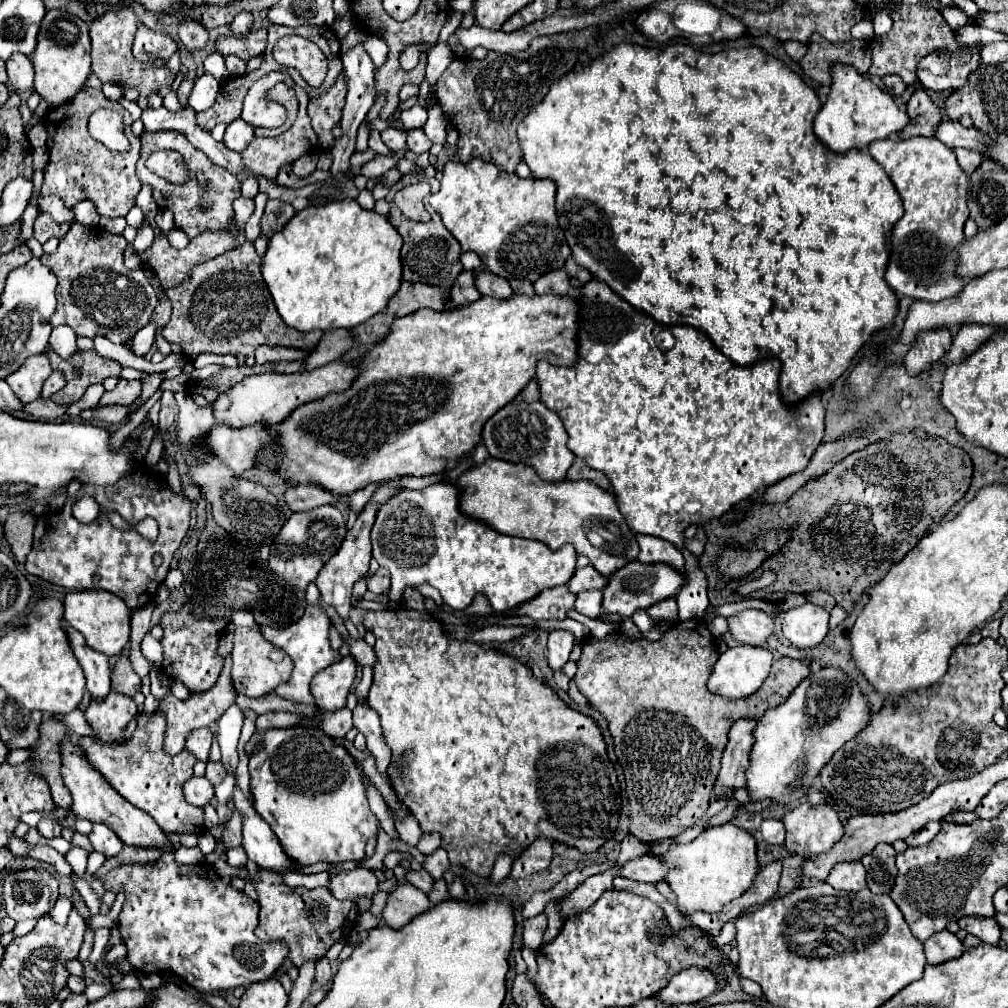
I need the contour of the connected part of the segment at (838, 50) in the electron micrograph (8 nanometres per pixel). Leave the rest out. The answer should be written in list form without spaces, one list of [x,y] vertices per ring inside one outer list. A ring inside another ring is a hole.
[[[813,34],[809,42],[809,52],[799,64],[807,76],[811,76],[823,86],[829,86],[833,64],[853,66],[861,76],[865,76],[871,66],[871,46],[861,40],[851,40],[847,44],[831,44],[823,36]]]

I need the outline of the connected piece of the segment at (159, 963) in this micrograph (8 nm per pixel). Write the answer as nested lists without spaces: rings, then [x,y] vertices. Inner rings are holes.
[[[173,852],[163,854],[155,864],[121,866],[107,872],[107,876],[103,878],[105,888],[125,888],[125,904],[119,914],[119,930],[127,946],[129,964],[141,974],[171,972],[205,994],[219,994],[237,986],[249,986],[253,982],[273,978],[277,968],[287,958],[287,944],[283,944],[281,940],[259,940],[255,936],[255,928],[259,922],[259,904],[231,884],[225,884],[221,878],[211,876],[209,872],[215,872],[215,868],[209,864],[177,866]]]

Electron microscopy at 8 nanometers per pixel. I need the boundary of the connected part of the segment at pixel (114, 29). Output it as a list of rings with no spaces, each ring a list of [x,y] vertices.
[[[121,8],[119,12],[107,12],[105,16],[97,18],[91,22],[89,32],[91,32],[91,56],[93,56],[93,74],[105,84],[117,84],[117,86],[129,86],[139,90],[139,100],[137,104],[141,108],[149,108],[149,96],[157,94],[161,88],[167,88],[173,84],[175,76],[169,72],[169,68],[161,62],[159,70],[155,64],[141,64],[133,58],[131,46],[133,46],[133,36],[137,30],[137,20],[135,12],[131,8]]]

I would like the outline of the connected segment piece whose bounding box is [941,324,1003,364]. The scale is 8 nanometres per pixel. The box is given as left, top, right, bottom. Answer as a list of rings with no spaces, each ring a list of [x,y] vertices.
[[[965,324],[959,328],[959,334],[953,340],[951,350],[941,362],[951,362],[951,364],[961,364],[967,356],[971,356],[981,344],[985,344],[995,332],[1001,332],[1003,328],[999,326],[985,326],[985,324]]]

